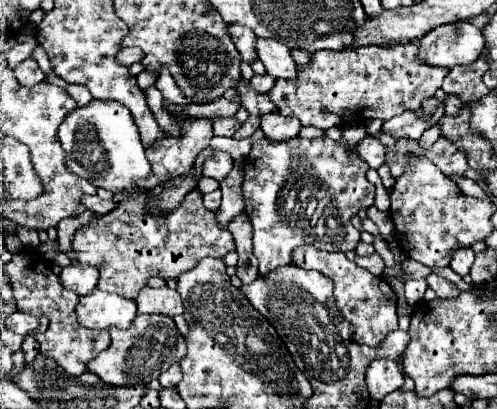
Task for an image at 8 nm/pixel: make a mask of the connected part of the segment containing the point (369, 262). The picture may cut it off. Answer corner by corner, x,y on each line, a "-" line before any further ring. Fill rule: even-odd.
373,253
371,257
357,257
355,263
373,275
383,275
383,269
385,269
385,263
377,253

